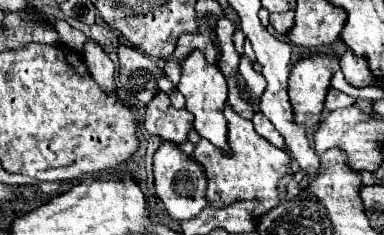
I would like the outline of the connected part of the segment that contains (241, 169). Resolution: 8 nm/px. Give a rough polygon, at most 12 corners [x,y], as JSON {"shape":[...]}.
{"shape":[[224,109],[232,157],[198,141],[208,205],[256,199],[260,217],[280,203],[292,161],[252,121]]}

